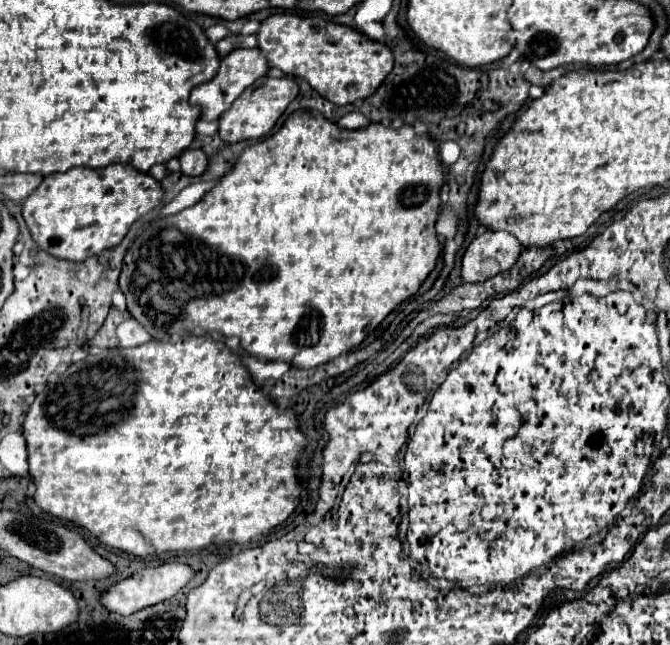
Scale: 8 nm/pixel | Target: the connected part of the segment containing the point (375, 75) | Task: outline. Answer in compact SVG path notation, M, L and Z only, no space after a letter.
M274 13L260 23L256 39L258 49L266 55L268 67L280 69L292 79L306 79L312 89L334 105L366 99L394 67L392 51L384 43L370 41L360 31L324 21L322 17Z

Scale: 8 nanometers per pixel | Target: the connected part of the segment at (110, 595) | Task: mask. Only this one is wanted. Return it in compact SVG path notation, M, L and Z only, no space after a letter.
M164 563L160 567L148 567L142 571L136 571L132 577L118 581L116 585L112 585L104 595L102 595L102 603L108 611L120 613L120 615L132 615L144 607L152 607L156 603L162 603L164 599L174 597L188 581L192 581L194 577L194 569L182 563Z

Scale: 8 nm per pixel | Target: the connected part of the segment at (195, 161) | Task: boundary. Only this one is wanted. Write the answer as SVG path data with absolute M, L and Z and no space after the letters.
M188 149L178 159L180 159L184 175L202 175L206 169L206 163L208 163L202 149Z

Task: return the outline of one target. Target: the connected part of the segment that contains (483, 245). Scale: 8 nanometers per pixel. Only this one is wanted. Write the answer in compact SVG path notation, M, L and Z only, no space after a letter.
M484 231L466 247L460 277L464 283L486 281L502 271L508 271L516 263L520 251L522 245L510 233Z

